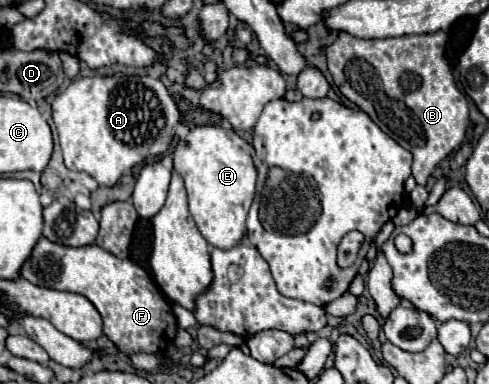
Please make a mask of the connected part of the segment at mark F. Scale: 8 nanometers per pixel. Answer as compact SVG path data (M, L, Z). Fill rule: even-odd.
M41 237L23 263L19 275L37 287L71 291L87 297L103 317L103 333L121 353L163 353L175 339L177 321L169 301L153 283L151 275L129 259L119 259L95 243L65 247Z

